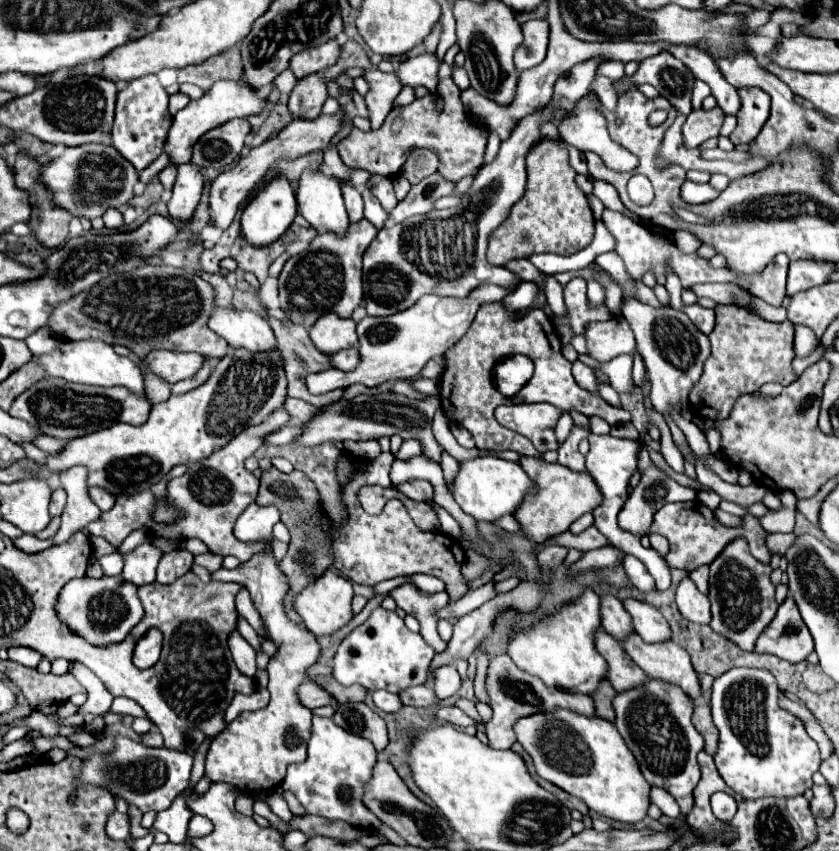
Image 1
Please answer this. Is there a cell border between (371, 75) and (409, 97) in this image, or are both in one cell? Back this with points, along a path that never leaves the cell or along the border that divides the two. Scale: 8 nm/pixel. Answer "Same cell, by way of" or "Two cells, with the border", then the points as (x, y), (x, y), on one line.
Two cells, with the border (393, 108), (393, 101), (398, 96), (398, 94), (400, 94), (401, 90), (405, 87), (405, 85)

